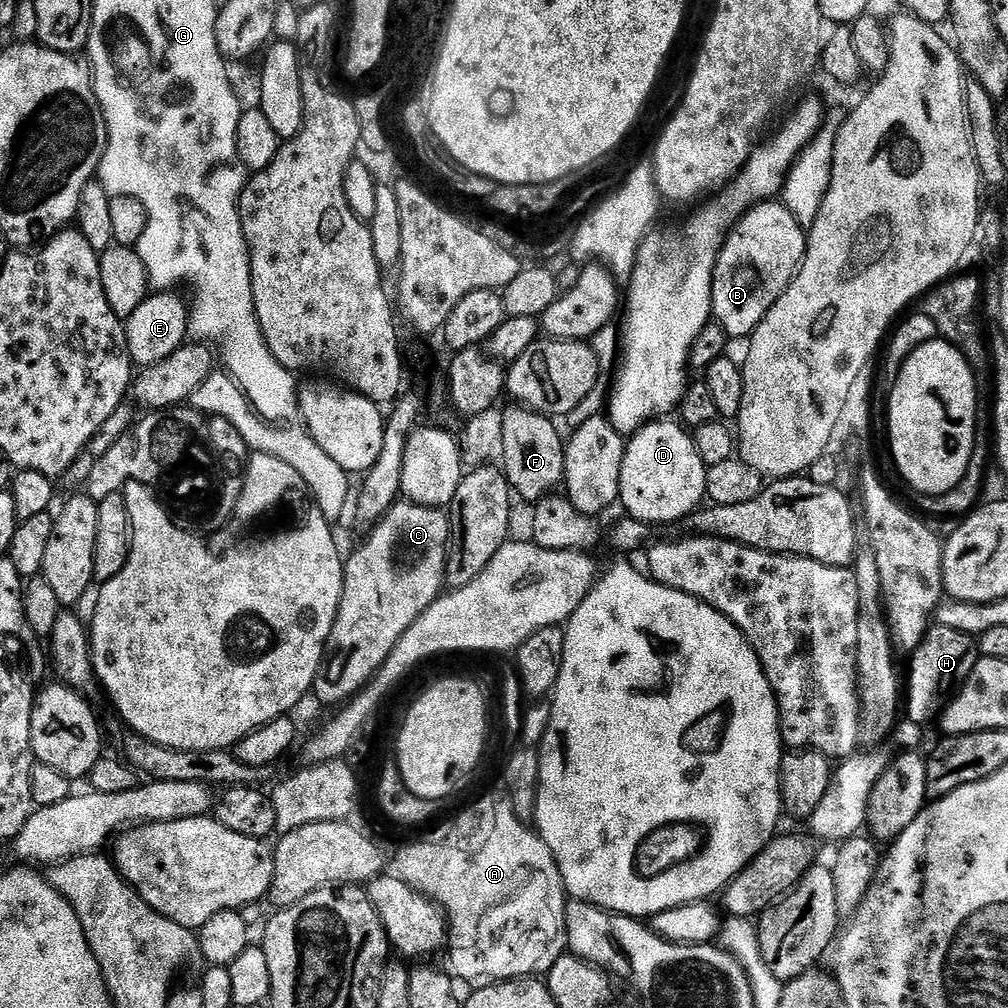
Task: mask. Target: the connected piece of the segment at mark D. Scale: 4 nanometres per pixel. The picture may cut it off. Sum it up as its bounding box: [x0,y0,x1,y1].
[619,422,706,524]

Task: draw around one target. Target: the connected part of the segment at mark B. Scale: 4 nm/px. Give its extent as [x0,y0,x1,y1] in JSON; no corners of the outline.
[712,202,807,337]

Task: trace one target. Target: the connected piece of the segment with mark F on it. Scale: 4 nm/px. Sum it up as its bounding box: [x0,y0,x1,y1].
[500,404,565,503]

